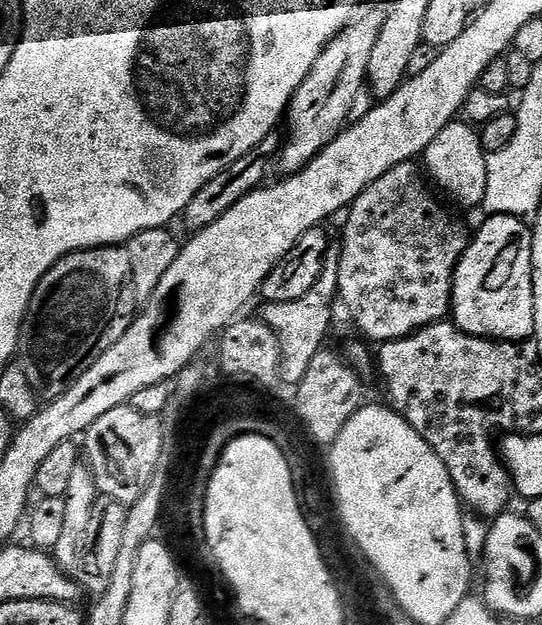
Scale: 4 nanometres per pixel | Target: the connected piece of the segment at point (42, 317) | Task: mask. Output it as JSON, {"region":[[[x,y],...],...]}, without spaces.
{"region":[[[99,245],[96,248],[79,249],[76,253],[59,257],[46,271],[46,275],[42,275],[20,328],[18,353],[21,358],[24,356],[22,364],[26,371],[26,379],[30,379],[37,394],[44,396],[45,393],[45,398],[48,399],[59,397],[80,376],[89,358],[113,334],[122,334],[128,330],[137,309],[138,298],[132,289],[132,268],[127,248],[120,245]]]}

